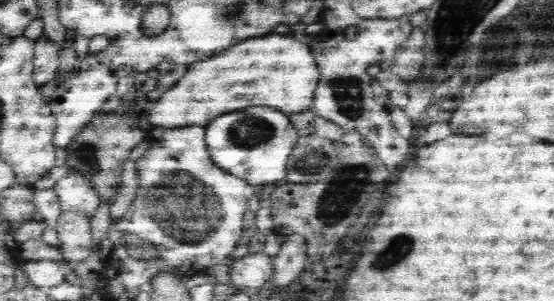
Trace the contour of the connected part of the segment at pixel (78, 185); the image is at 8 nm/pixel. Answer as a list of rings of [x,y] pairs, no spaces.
[[[70,172],[53,186],[60,199],[61,212],[83,210],[94,214],[101,196],[96,192],[92,181],[79,172]]]

